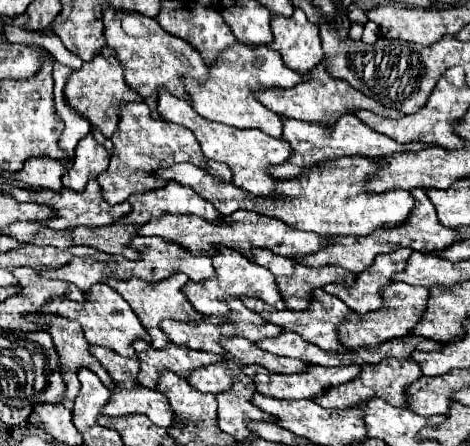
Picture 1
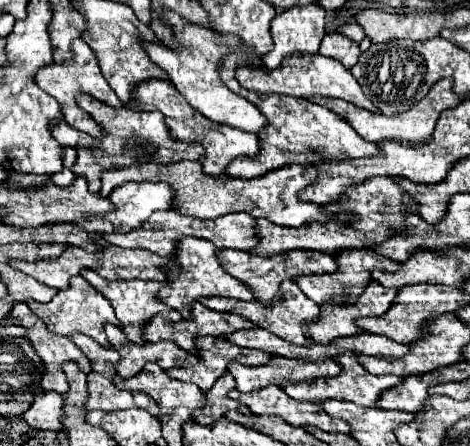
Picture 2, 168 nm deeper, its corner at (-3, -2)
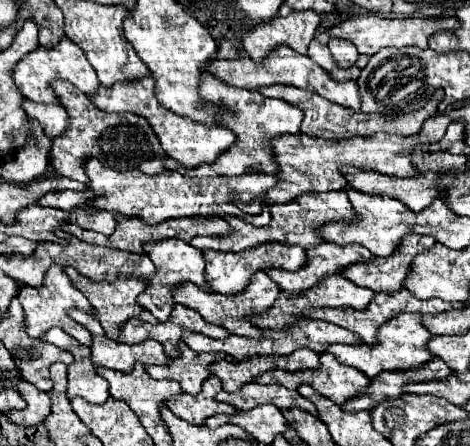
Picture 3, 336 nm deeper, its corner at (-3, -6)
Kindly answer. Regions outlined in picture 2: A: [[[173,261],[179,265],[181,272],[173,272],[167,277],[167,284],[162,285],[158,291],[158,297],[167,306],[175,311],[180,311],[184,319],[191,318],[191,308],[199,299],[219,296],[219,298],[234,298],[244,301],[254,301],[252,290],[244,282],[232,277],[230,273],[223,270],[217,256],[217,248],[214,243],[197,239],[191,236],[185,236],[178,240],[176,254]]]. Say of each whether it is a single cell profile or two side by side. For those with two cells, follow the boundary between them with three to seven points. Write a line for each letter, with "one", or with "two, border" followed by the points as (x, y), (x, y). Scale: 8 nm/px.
A: one

